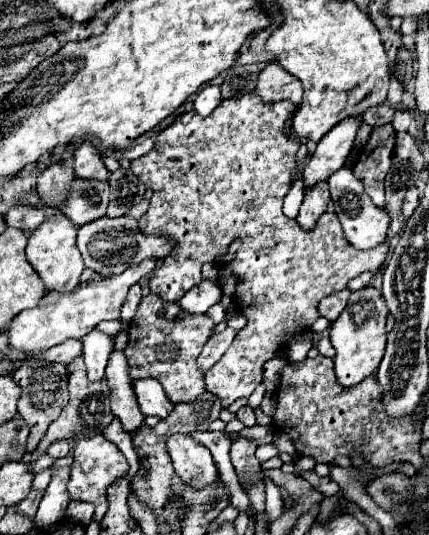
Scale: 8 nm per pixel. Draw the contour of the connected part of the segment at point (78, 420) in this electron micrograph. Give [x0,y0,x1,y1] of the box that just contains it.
[27,357,113,467]

